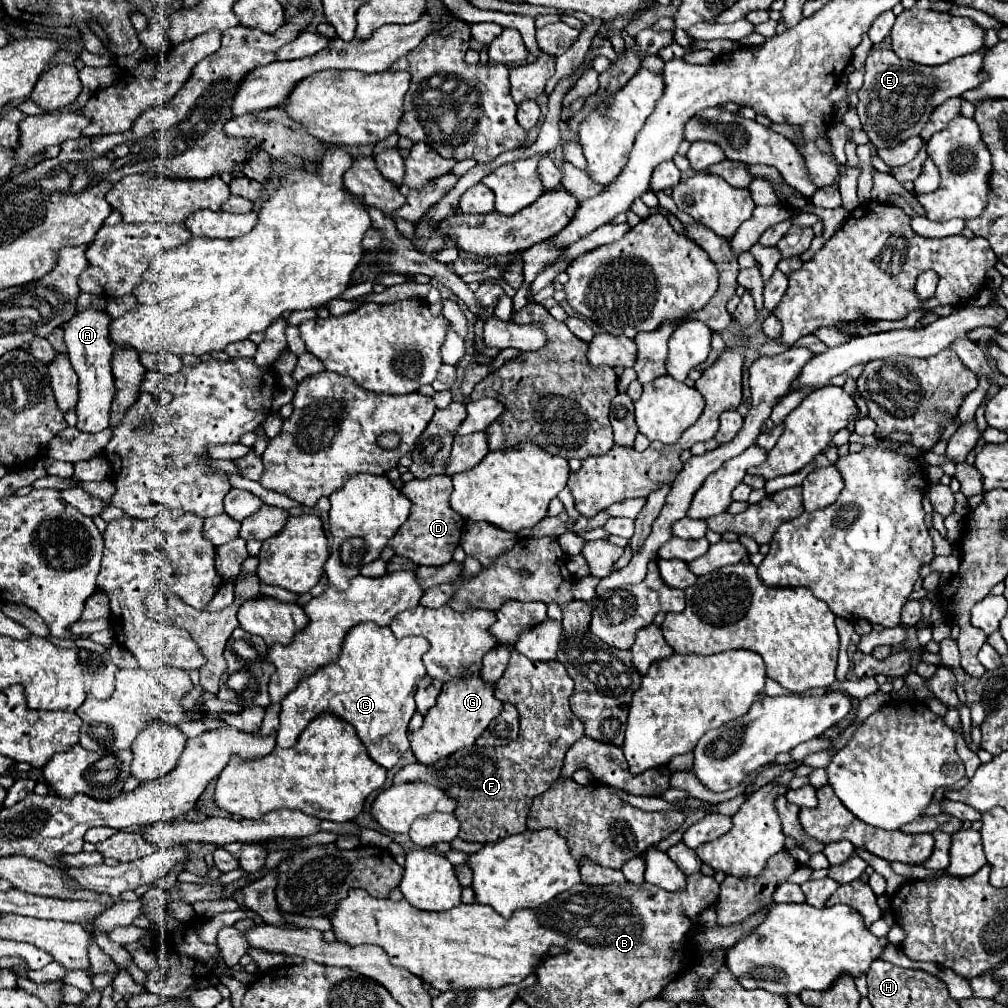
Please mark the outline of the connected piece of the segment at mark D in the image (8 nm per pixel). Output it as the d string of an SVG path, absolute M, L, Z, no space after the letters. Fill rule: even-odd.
M434 475L434 477L428 477L428 479L412 479L408 483L404 483L402 487L402 493L412 501L412 511L410 511L410 517L408 521L398 529L398 533L390 539L388 547L394 549L396 555L402 555L402 557L408 557L412 559L416 565L446 565L452 561L452 553L454 549L458 547L460 543L460 537L462 537L462 531L466 527L466 519L462 515L458 515L450 503L448 503L448 497L452 493L452 479L446 477L446 475Z

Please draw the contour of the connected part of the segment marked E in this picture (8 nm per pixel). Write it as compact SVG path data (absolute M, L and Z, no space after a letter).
M982 47L976 53L970 55L962 55L956 57L954 61L948 61L944 65L938 67L926 67L926 65L918 65L912 61L902 61L896 57L894 51L888 49L874 49L868 59L866 59L866 73L864 73L864 85L858 91L858 117L862 121L862 129L868 133L870 141L880 149L886 145L898 145L898 141L906 141L908 137L920 135L920 131L924 129L926 121L930 119L930 113L942 105L946 99L950 97L960 97L962 93L978 87L982 81L986 81L986 73L982 73L984 69L984 55L986 55L986 47Z

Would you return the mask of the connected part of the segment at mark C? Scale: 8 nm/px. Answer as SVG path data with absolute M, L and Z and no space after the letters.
M358 623L346 633L338 659L302 677L298 687L282 701L280 729L276 733L278 747L292 747L316 715L330 711L354 725L368 755L378 765L386 769L394 767L400 755L410 749L408 723L416 713L414 693L420 679L426 675L422 655L428 649L430 643L422 637L396 639L390 627Z

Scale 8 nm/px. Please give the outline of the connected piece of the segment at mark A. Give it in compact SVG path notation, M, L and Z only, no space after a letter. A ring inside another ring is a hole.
M86 309L78 313L66 327L64 327L64 341L68 347L68 355L72 367L80 379L78 383L78 423L80 431L96 433L106 429L110 423L111 404L114 399L114 377L112 375L112 355L114 350L110 346L108 337L110 317L96 309Z

